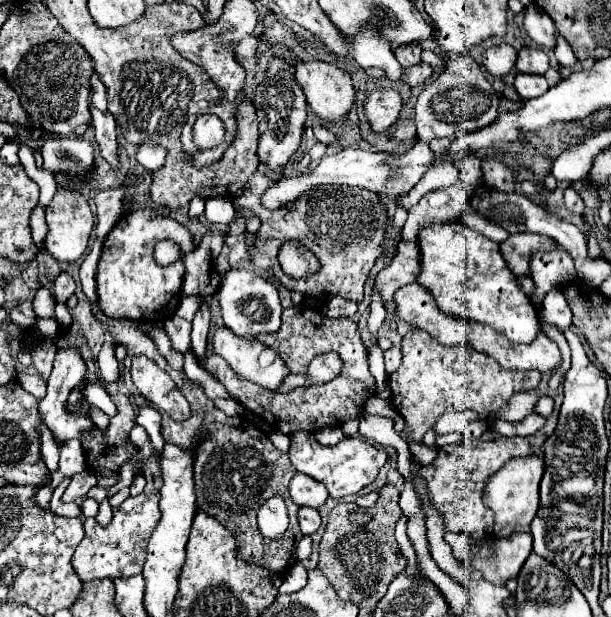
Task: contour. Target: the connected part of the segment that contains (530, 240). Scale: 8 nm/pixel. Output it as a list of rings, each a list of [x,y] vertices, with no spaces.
[[[511,234],[501,242],[501,254],[515,276],[531,276],[529,260],[537,252],[551,252],[555,240],[541,234]]]

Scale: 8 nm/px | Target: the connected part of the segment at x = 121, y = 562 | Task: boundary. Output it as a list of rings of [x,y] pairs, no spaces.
[[[161,454],[151,456],[145,462],[145,480],[147,486],[143,494],[137,498],[127,498],[121,506],[113,508],[113,520],[107,528],[99,526],[93,518],[85,518],[85,538],[79,542],[75,554],[73,554],[73,568],[77,576],[87,582],[87,580],[97,580],[97,578],[119,578],[119,576],[131,576],[139,574],[145,562],[145,550],[147,542],[151,538],[151,532],[155,530],[161,512],[159,512],[159,490],[163,486],[161,478]]]

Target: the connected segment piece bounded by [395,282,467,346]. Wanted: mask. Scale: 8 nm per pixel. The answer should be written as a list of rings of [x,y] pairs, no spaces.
[[[417,282],[399,288],[395,292],[395,302],[397,302],[396,314],[399,320],[409,322],[411,326],[417,326],[421,330],[427,330],[441,344],[457,346],[465,342],[467,336],[465,322],[455,316],[447,316],[439,312],[433,296]]]

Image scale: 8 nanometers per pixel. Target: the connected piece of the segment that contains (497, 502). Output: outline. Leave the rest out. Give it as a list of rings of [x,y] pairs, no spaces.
[[[531,454],[523,458],[511,458],[487,480],[483,488],[483,504],[495,512],[495,536],[507,538],[513,532],[529,532],[529,524],[539,508],[539,482],[543,476],[543,456]]]

